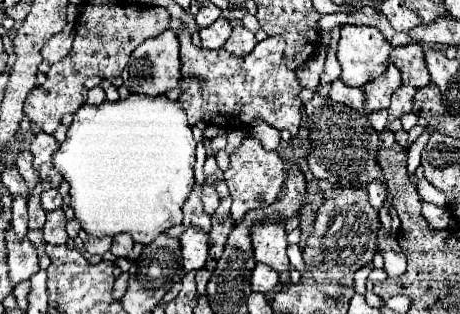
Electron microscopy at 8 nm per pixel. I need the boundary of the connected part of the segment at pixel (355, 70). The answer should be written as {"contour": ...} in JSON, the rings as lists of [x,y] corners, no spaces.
{"contour":[[[345,24],[337,48],[343,84],[363,88],[367,82],[381,76],[389,64],[389,52],[391,44],[377,28]]]}

